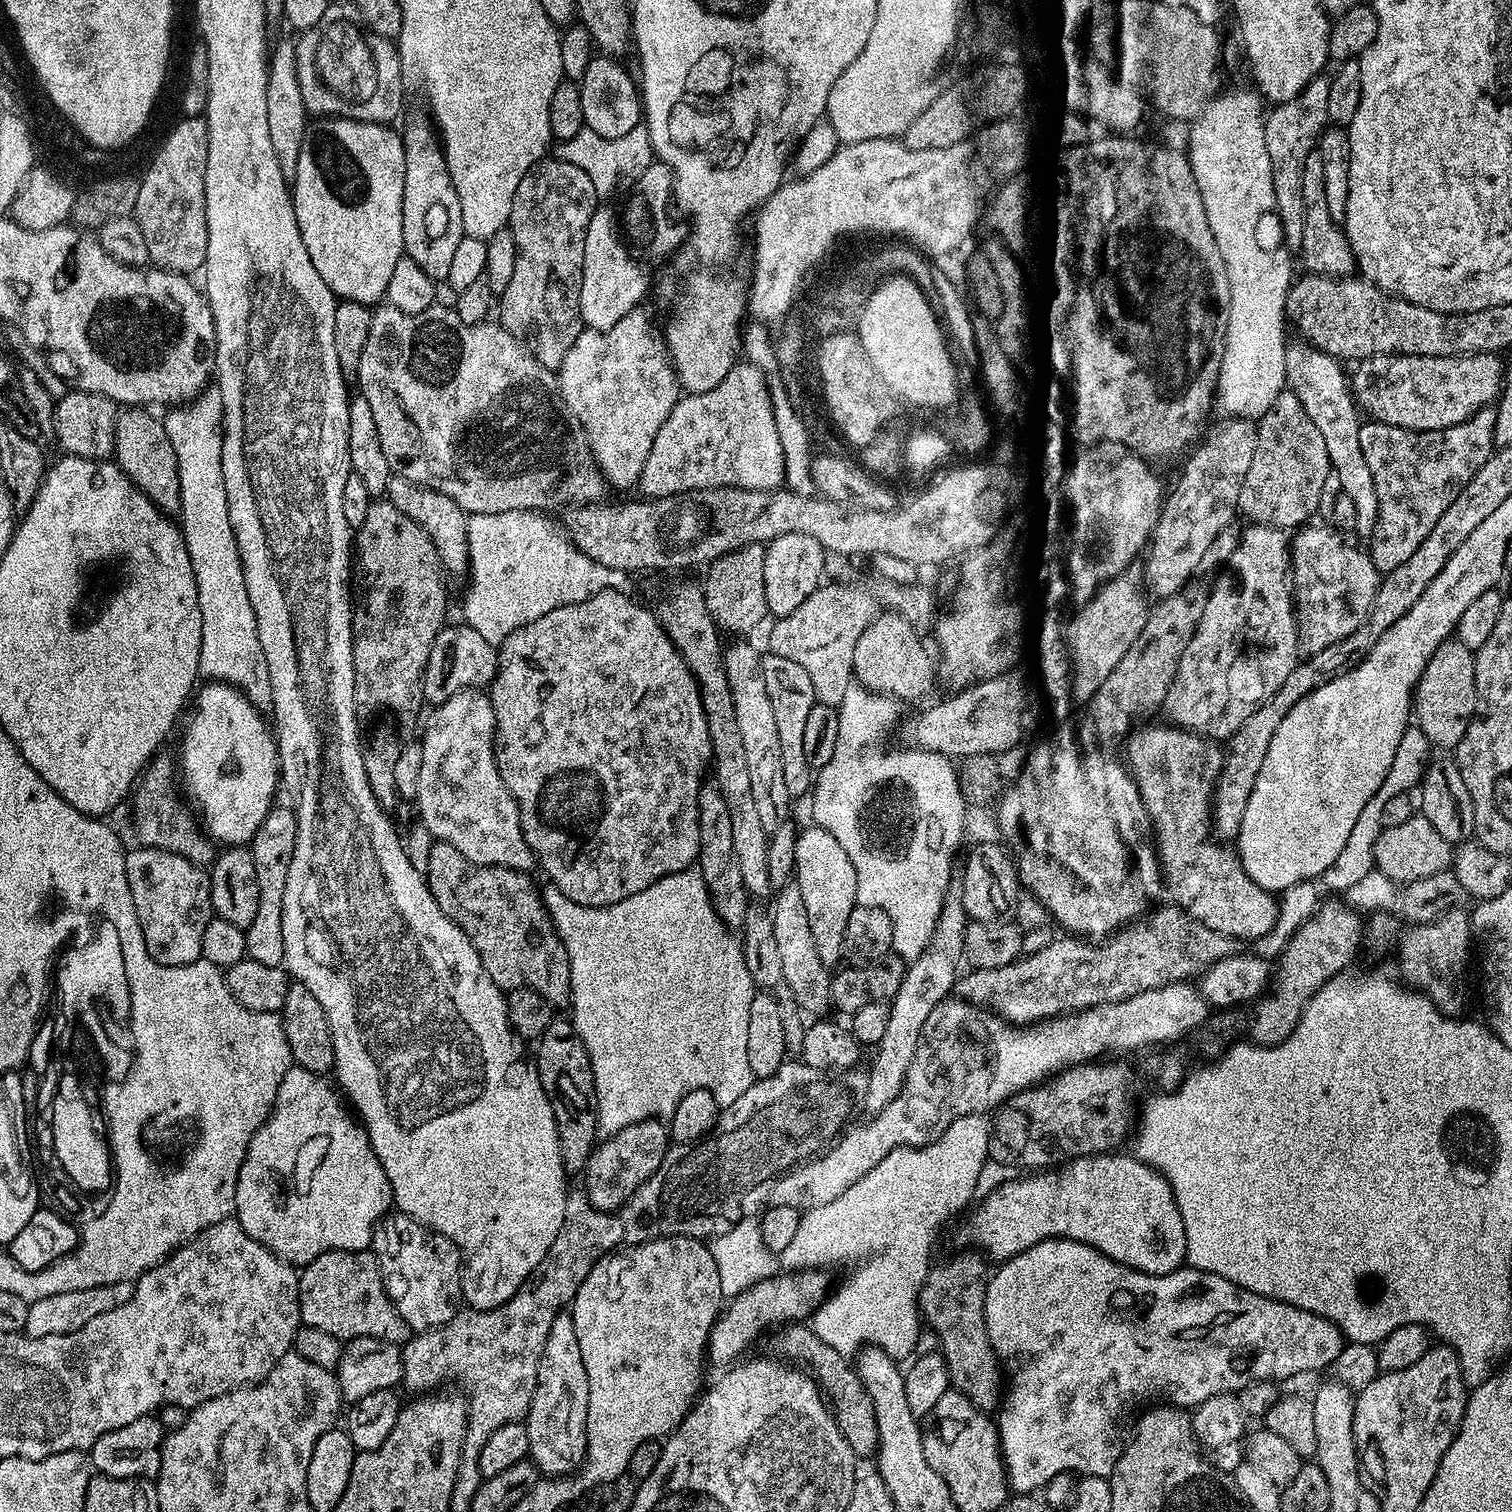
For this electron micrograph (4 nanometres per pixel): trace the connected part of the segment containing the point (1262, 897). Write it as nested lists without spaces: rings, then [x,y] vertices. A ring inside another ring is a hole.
[[[1148,722],[1143,726],[1137,727],[1135,731],[1127,737],[1126,745],[1128,744],[1128,760],[1126,759],[1126,767],[1132,774],[1132,779],[1135,780],[1142,802],[1148,811],[1148,819],[1152,822],[1152,831],[1154,833],[1154,843],[1156,845],[1156,854],[1160,858],[1160,866],[1162,869],[1162,884],[1172,895],[1171,903],[1175,907],[1183,908],[1187,916],[1194,917],[1198,922],[1202,922],[1202,926],[1210,926],[1210,930],[1214,930],[1218,934],[1227,936],[1233,942],[1239,940],[1248,940],[1255,942],[1258,938],[1262,938],[1262,934],[1266,934],[1266,930],[1270,930],[1276,921],[1278,911],[1278,900],[1273,893],[1266,891],[1262,886],[1258,886],[1258,882],[1254,882],[1254,878],[1250,878],[1250,874],[1246,874],[1246,870],[1242,866],[1239,855],[1231,847],[1228,848],[1224,844],[1219,844],[1212,837],[1212,808],[1214,809],[1214,793],[1217,783],[1220,779],[1220,771],[1224,765],[1224,752],[1221,745],[1215,740],[1208,740],[1205,736],[1200,736],[1197,732],[1187,732],[1185,728],[1177,728],[1171,723],[1163,722],[1164,724],[1152,724],[1156,722]]]

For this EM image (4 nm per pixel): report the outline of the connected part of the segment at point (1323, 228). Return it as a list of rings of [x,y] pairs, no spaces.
[[[1312,151],[1306,158],[1306,166],[1302,170],[1302,198],[1306,202],[1306,227],[1302,233],[1302,246],[1298,256],[1304,259],[1309,273],[1318,276],[1335,276],[1348,278],[1357,271],[1356,259],[1343,227],[1330,214],[1326,206],[1324,187],[1326,178],[1322,178],[1322,158],[1319,151]]]

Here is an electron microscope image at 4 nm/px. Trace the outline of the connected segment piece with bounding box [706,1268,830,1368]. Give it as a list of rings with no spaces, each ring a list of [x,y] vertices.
[[[801,1268],[791,1274],[777,1274],[731,1299],[718,1315],[708,1336],[706,1356],[709,1363],[721,1368],[729,1367],[766,1328],[807,1321],[829,1295],[828,1274],[818,1268]]]

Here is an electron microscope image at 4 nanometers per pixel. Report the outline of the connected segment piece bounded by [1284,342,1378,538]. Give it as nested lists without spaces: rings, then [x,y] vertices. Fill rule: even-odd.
[[[1289,343],[1286,347],[1284,378],[1287,387],[1296,395],[1298,402],[1302,402],[1302,410],[1306,410],[1310,422],[1314,422],[1314,427],[1326,441],[1326,454],[1332,463],[1332,471],[1338,474],[1341,492],[1345,492],[1354,501],[1355,535],[1371,537],[1378,518],[1378,494],[1374,490],[1374,474],[1370,474],[1370,466],[1366,466],[1362,441],[1358,438],[1362,423],[1361,409],[1350,391],[1349,377],[1344,377],[1344,372],[1340,369],[1343,368],[1341,361],[1318,350],[1313,344],[1299,343]]]

